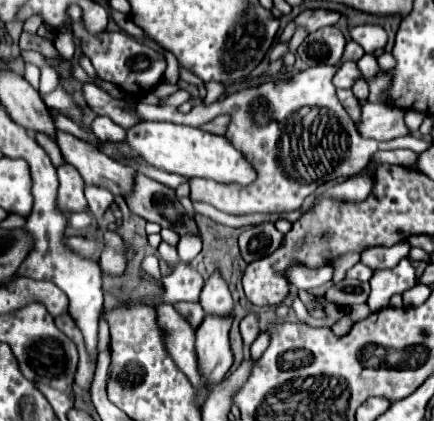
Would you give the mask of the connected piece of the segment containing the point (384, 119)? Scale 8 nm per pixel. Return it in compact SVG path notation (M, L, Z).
M362 104L360 122L356 124L362 138L372 138L380 142L394 140L398 136L408 136L408 128L402 118L402 110L388 104Z

